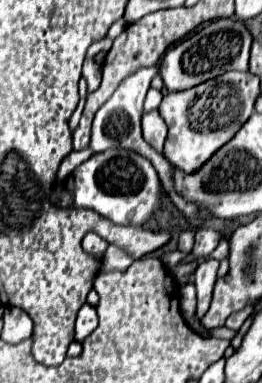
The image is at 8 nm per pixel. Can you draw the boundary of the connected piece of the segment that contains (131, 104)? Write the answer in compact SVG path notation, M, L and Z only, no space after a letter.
M158 65L146 67L146 69L140 69L140 71L136 71L134 75L126 77L126 79L120 83L120 87L114 91L114 95L98 109L98 113L96 113L96 117L94 117L94 123L92 123L92 143L90 143L90 147L88 147L86 151L72 151L72 153L60 163L58 173L56 173L56 179L66 179L66 177L70 175L70 171L72 171L76 165L80 165L82 161L86 161L92 153L106 151L106 149L114 149L114 147L136 151L138 155L142 155L142 157L146 157L146 159L150 159L150 161L154 163L154 167L156 167L160 179L164 181L164 189L168 191L169 200L177 207L182 215L189 219L190 223L196 229L199 229L201 227L201 221L198 207L196 207L194 203L186 201L174 191L172 167L170 163L168 163L162 155L158 155L158 153L144 141L144 137L142 137L140 119L142 119L143 114L144 97L146 97L146 91L150 89L152 79L154 79L158 73L160 73L160 71L158 71Z

